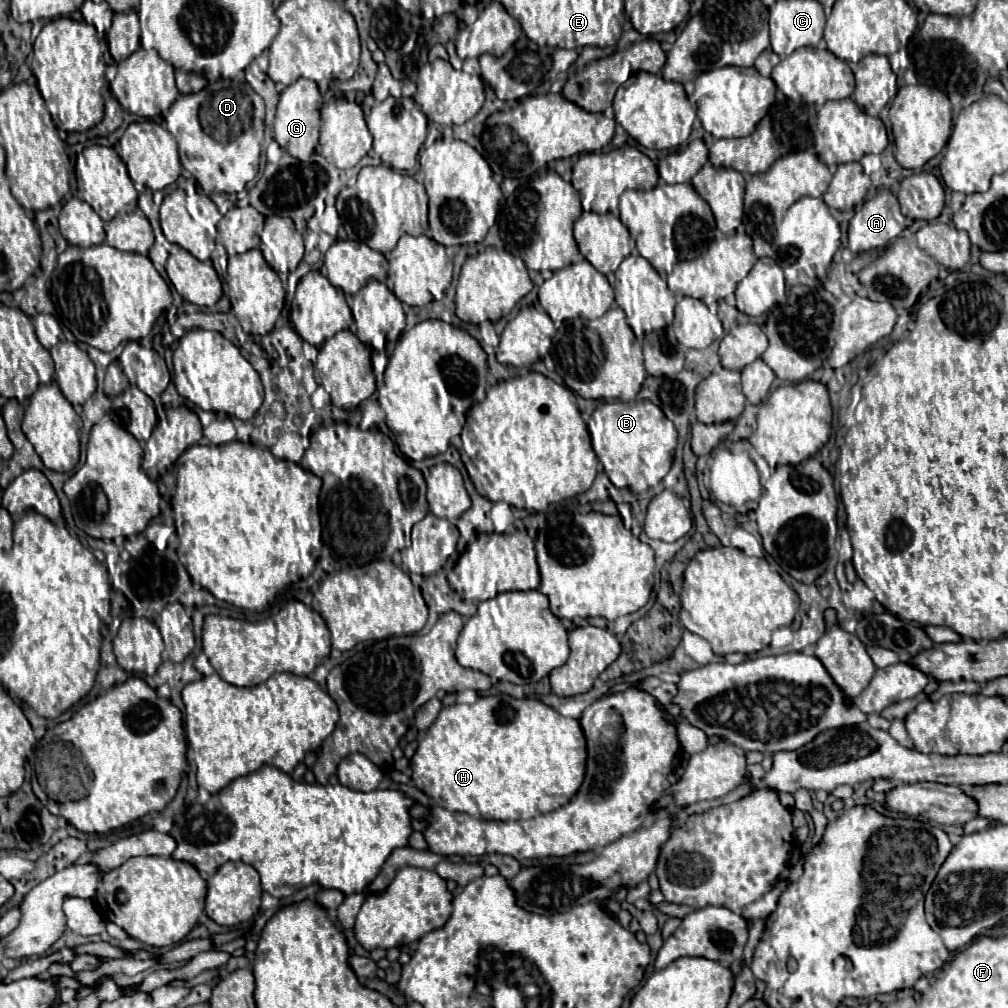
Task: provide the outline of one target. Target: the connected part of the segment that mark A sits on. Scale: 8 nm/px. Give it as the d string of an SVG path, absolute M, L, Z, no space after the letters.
M879 189L877 195L873 199L865 201L863 207L851 219L851 223L849 223L849 249L853 253L861 253L861 251L885 247L891 239L901 235L905 225L907 225L907 221L899 209L897 197L889 189Z

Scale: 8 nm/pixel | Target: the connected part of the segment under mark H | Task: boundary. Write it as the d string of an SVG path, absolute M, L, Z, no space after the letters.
M470 690L466 693L457 694L457 700L451 707L441 709L435 723L427 729L425 737L419 741L419 747L417 747L413 761L411 761L411 769L413 769L411 779L413 779L417 789L421 789L425 795L431 795L431 799L443 809L461 811L461 813L467 813L475 819L517 821L517 819L531 819L531 817L537 817L541 813L549 813L549 811L559 809L561 805L569 803L571 797L579 791L579 787L585 779L585 765L587 765L587 743L585 743L585 735L583 735L583 729L581 729L577 719L559 715L555 709L551 709L549 705L545 705L539 699L515 699L515 697L509 697L509 695L485 697L482 693L480 695L478 692Z

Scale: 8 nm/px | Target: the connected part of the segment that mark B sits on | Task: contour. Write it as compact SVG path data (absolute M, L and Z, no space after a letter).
M635 399L627 403L601 403L591 413L587 427L593 439L593 449L617 489L629 487L633 493L643 493L669 473L677 445L677 429L651 401Z

